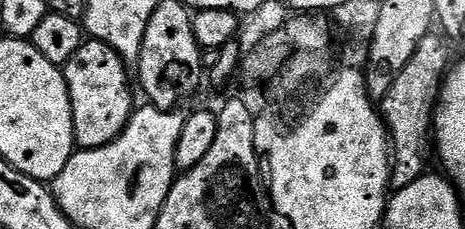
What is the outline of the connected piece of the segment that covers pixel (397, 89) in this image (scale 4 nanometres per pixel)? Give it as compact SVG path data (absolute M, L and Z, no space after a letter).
M414 61L414 65L407 64L410 69L405 66L404 71L396 74L390 92L380 105L392 142L392 185L395 190L408 187L408 183L416 183L416 179L424 175L425 169L422 168L427 167L428 157L418 157L418 153L427 154L432 141L430 137L422 141L422 117L426 117L426 105L431 105L430 97L439 100L444 84L444 77L438 74L438 65L430 65L430 69L426 69L426 65L418 65L418 61Z

